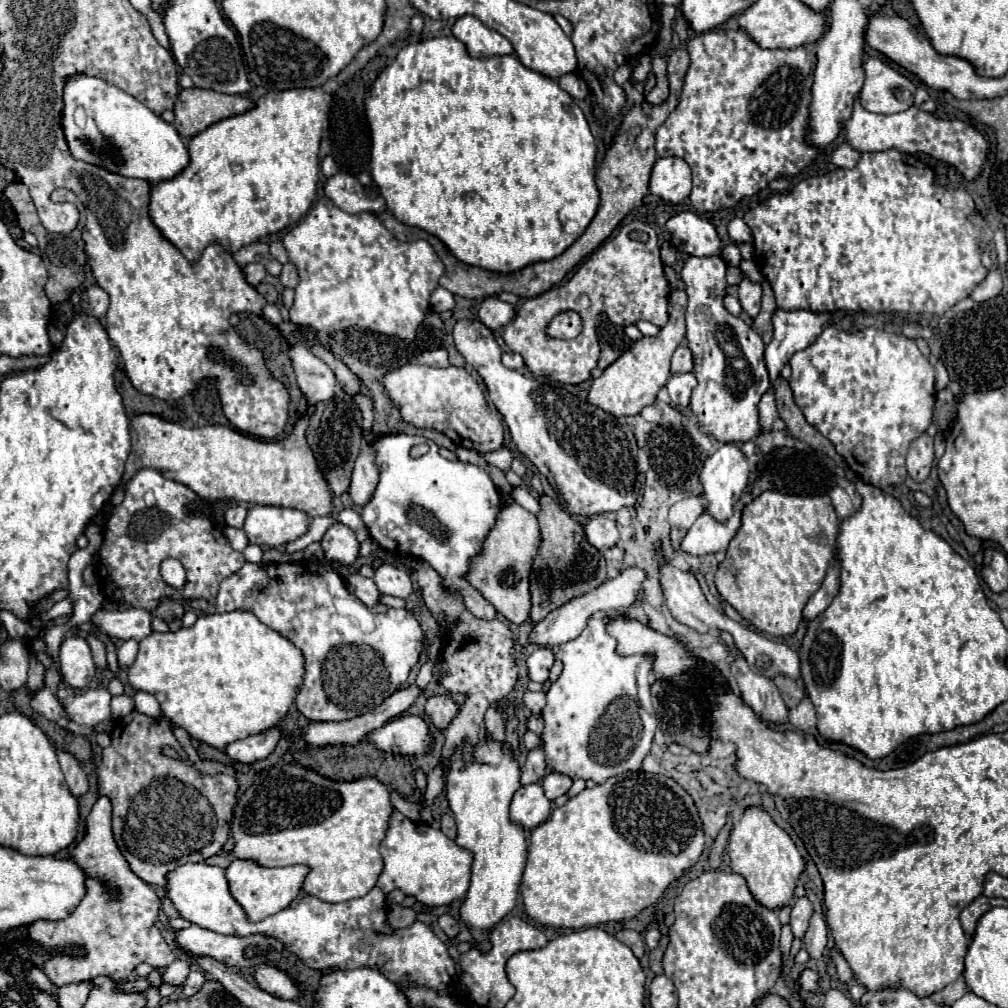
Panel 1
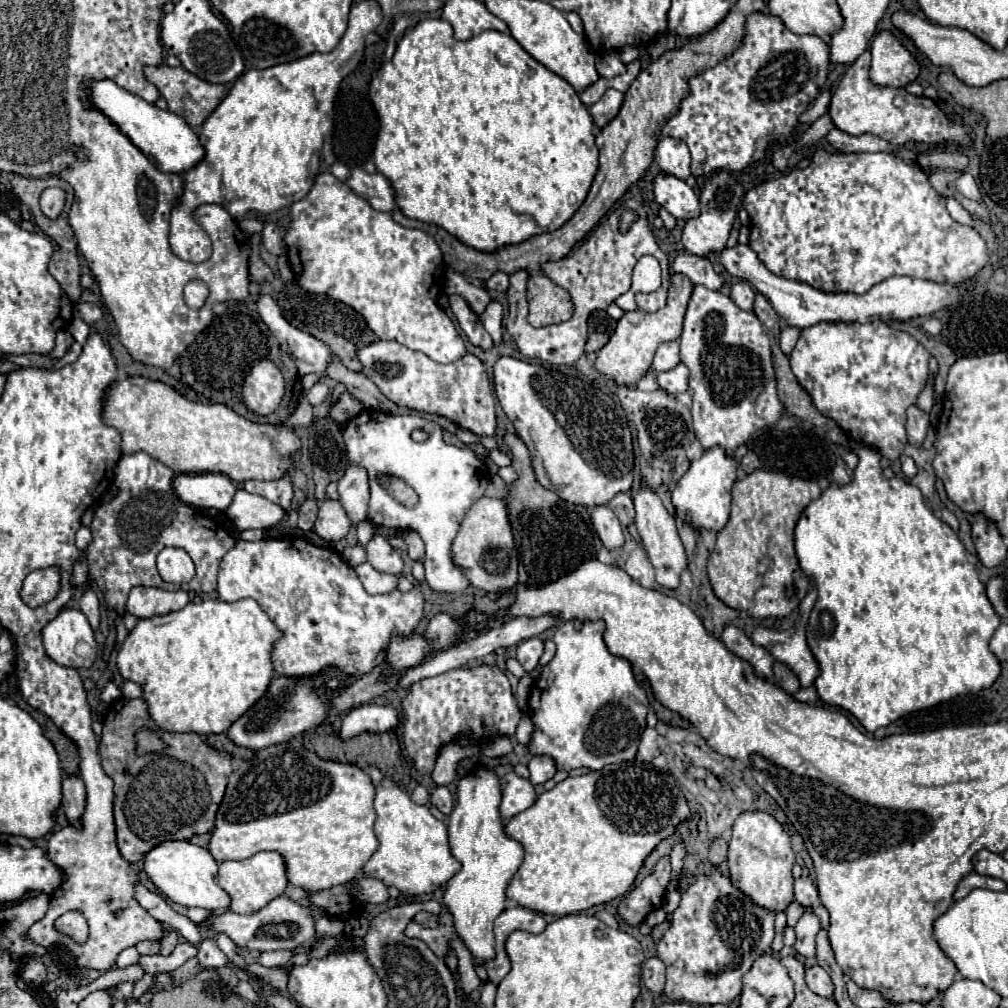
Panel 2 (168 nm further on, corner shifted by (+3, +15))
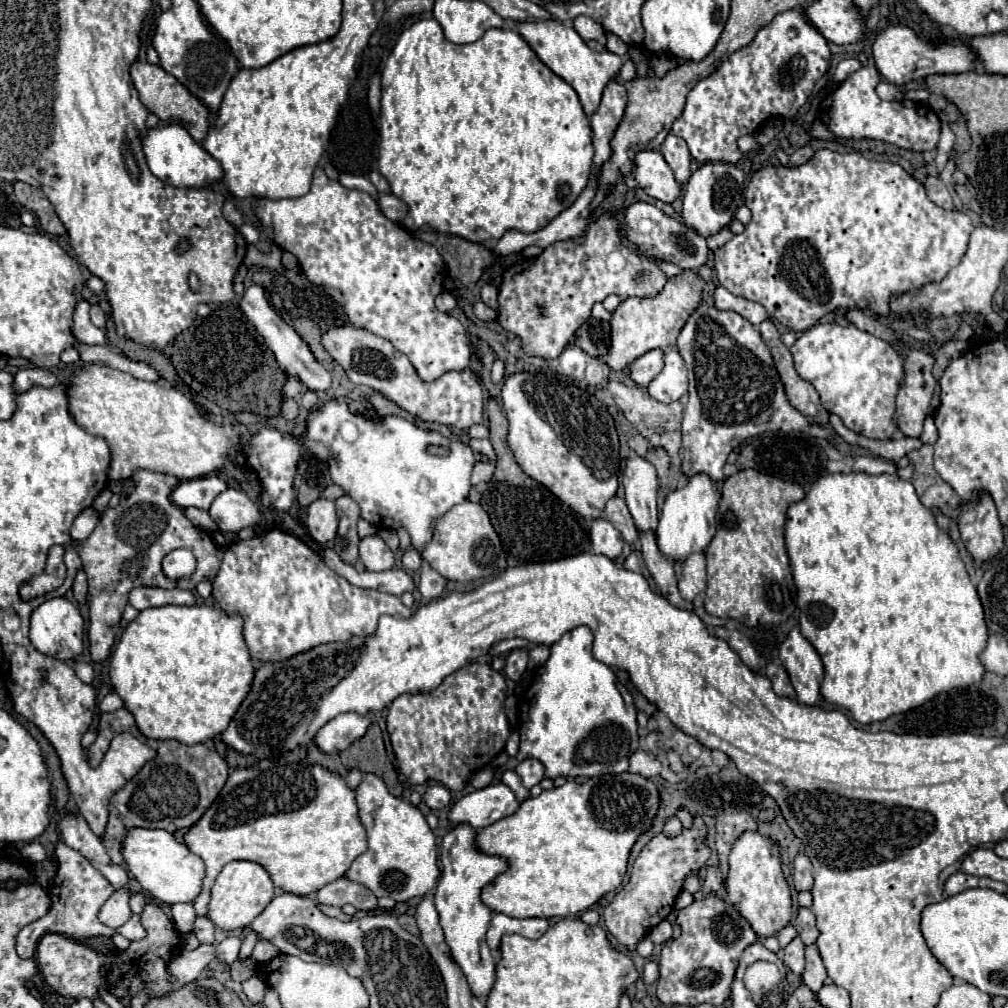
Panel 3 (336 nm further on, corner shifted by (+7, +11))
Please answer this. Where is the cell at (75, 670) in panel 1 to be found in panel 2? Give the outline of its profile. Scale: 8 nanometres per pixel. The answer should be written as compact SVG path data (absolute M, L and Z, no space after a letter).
M61 609L59 615L49 621L49 625L45 625L43 645L47 655L63 667L83 669L91 667L95 661L95 655L89 655L85 659L79 657L84 656L83 652L90 647L95 649L97 643L87 617L77 609Z

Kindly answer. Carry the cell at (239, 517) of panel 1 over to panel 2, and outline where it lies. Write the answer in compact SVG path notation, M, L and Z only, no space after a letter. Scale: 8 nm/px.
M205 473L205 475L177 475L175 493L193 507L213 507L219 511L225 511L233 497L237 487L233 481L219 473Z

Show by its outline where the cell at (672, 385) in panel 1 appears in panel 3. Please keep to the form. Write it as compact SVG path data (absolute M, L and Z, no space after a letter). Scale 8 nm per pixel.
M665 351L663 361L665 365L649 383L647 393L661 403L673 403L687 393L687 369L683 357L677 351Z

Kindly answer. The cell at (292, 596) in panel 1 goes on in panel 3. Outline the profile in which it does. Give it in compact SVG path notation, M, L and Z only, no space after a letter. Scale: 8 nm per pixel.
M271 529L247 541L233 543L225 551L219 571L213 579L213 597L225 613L237 613L243 619L243 637L251 659L255 661L277 661L277 657L293 657L293 653L301 653L313 645L347 641L353 635L365 637L375 633L377 621L383 613L411 617L411 609L405 607L397 595L351 585L347 579L331 571L313 549L309 549L295 535L283 533L281 529Z

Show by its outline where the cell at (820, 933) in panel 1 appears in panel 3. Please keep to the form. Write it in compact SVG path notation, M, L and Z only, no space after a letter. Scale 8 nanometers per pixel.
M795 937L787 947L785 947L785 957L783 957L783 963L795 973L795 975L801 975L803 969L805 969L805 953L803 953L803 941L801 937Z

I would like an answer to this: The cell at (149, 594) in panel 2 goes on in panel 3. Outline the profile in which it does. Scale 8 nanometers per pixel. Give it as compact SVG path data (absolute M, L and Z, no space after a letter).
M135 587L129 603L139 611L163 605L195 605L197 597L189 589L161 589L161 587Z

